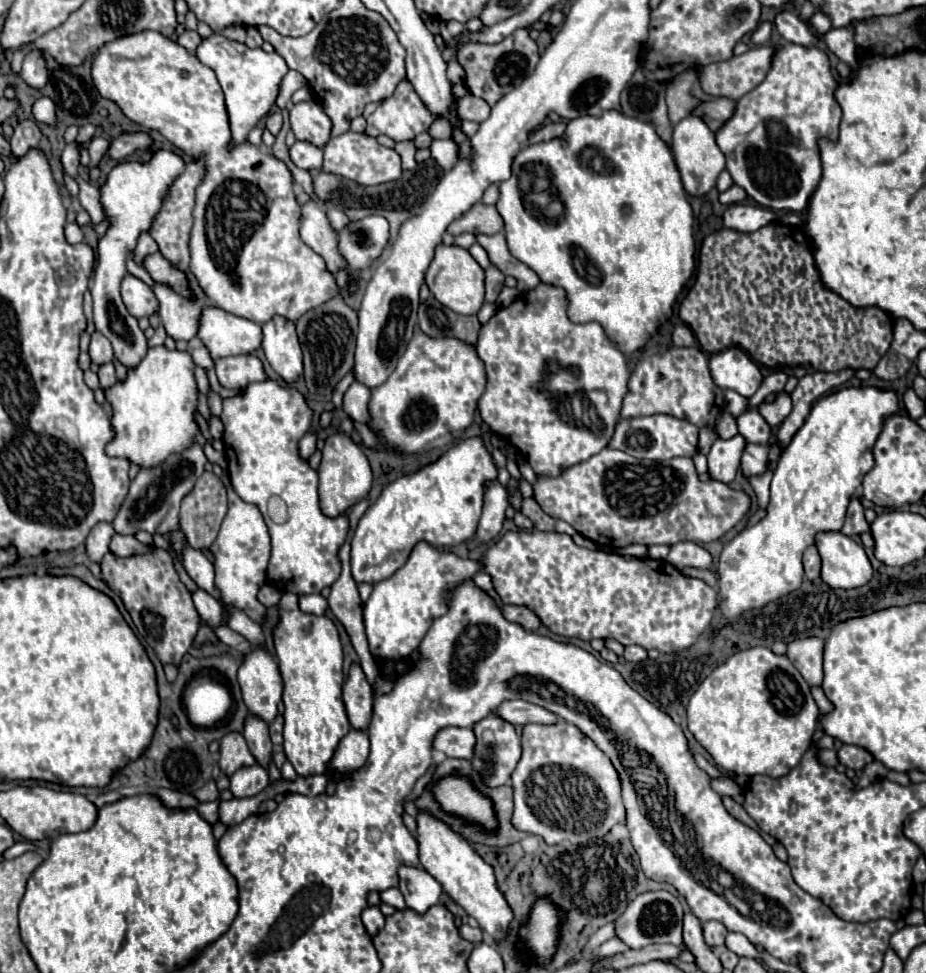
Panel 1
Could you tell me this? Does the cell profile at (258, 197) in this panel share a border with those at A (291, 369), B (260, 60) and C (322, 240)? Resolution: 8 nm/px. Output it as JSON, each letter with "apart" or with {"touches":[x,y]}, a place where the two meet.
{"A":{"touches":[279,315]},"B":{"touches":[223,99]},"C":{"touches":[310,247]}}

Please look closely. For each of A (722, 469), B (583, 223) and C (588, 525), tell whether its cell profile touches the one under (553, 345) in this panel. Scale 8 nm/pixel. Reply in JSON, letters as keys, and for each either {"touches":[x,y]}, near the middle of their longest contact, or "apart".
{"A":"apart","B":{"touches":[585,321]},"C":{"touches":[572,465]}}

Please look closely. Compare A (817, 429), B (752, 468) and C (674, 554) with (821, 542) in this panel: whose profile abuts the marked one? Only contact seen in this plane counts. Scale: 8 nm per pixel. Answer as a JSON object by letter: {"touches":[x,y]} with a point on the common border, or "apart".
{"A":{"touches":[824,531]},"B":"apart","C":"apart"}

